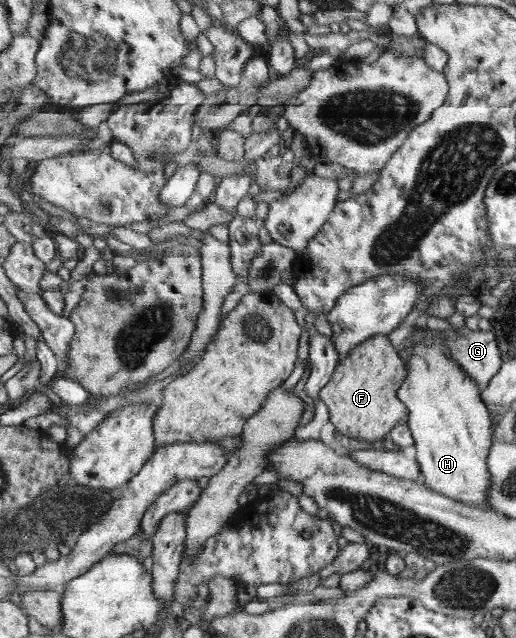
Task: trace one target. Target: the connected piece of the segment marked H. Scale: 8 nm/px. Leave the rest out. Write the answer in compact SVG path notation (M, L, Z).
M413 332L405 339L403 352L407 354L404 360L406 378L397 391L397 398L406 406L409 412L406 426L410 431L415 448L415 460L419 466L419 474L423 476L423 485L431 490L442 493L443 496L471 505L473 507L489 507L490 497L487 491L491 490L491 477L486 464L489 448L493 442L493 427L490 423L489 411L481 400L481 390L478 384L461 367L455 363L443 339L435 337L427 343L417 344L413 341Z

